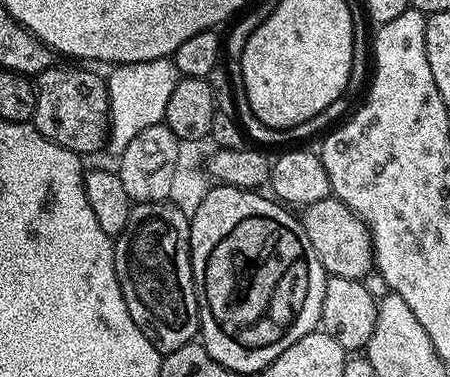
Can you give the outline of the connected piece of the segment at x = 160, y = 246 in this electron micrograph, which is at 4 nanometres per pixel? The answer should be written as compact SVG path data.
M167 200L160 202L142 202L133 204L130 211L130 219L126 219L126 227L120 232L120 236L114 241L114 267L118 275L118 283L122 287L122 295L126 299L126 307L130 311L130 319L138 323L142 335L150 339L150 343L162 355L173 353L178 347L193 344L197 340L200 332L200 300L196 297L196 284L192 274L192 248L188 246L188 231L190 228L190 217L183 214L178 207L172 205Z

